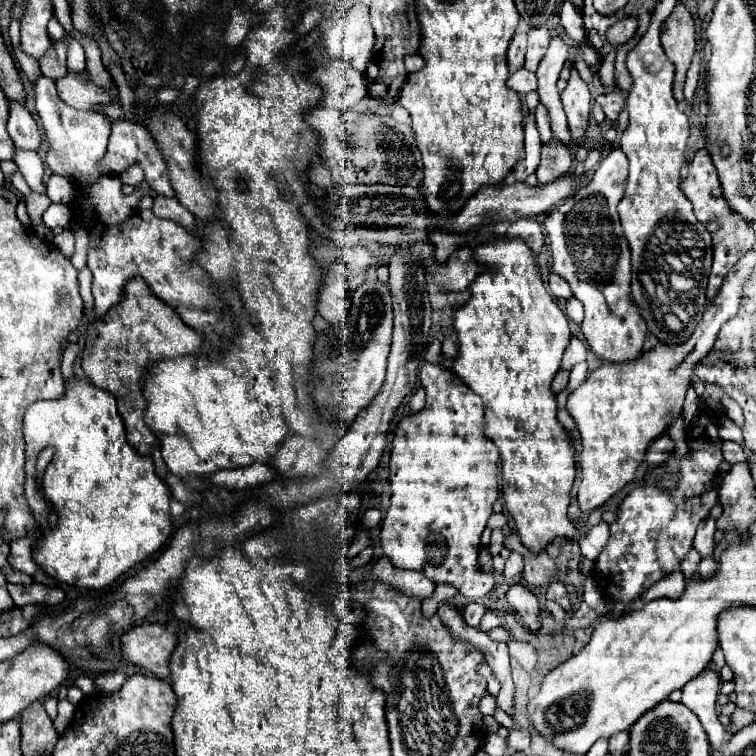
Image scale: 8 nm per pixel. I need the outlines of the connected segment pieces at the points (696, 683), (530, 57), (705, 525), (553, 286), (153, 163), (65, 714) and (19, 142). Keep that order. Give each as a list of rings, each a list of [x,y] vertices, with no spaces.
[[[707,669],[707,671],[699,673],[697,677],[693,677],[683,687],[683,697],[681,697],[681,703],[699,717],[699,721],[709,737],[711,749],[721,749],[723,737],[725,737],[725,729],[719,723],[717,711],[715,711],[719,683],[721,683],[719,675],[711,669]]]
[[[547,27],[529,31],[529,47],[527,47],[527,59],[525,59],[525,67],[529,71],[537,71],[547,47],[549,47],[549,39],[551,37],[549,37]]]
[[[709,515],[707,519],[701,521],[699,529],[697,529],[697,535],[693,539],[693,547],[697,549],[697,553],[701,557],[705,555],[713,555],[713,549],[715,549],[715,543],[713,543],[713,533],[717,531],[717,525],[715,525],[715,519]]]
[[[551,273],[548,278],[548,290],[552,296],[565,296],[568,299],[572,296],[569,284],[559,275]]]
[[[119,119],[111,123],[111,137],[109,137],[109,145],[107,145],[107,153],[103,157],[103,161],[99,161],[99,173],[101,175],[121,175],[127,167],[131,165],[139,165],[145,173],[145,181],[149,183],[149,187],[165,197],[175,197],[175,191],[171,189],[171,183],[167,181],[167,165],[163,161],[163,155],[159,153],[155,141],[151,139],[149,131],[135,121],[127,121],[127,119]]]
[[[59,699],[59,715],[57,715],[57,723],[59,723],[59,731],[61,731],[61,733],[69,727],[71,717],[73,717],[73,711],[75,711],[75,705],[71,705],[67,699]]]
[[[11,101],[11,113],[9,113],[7,131],[9,131],[9,137],[13,139],[17,149],[37,151],[39,145],[41,145],[41,133],[37,129],[35,119],[25,109],[25,105],[19,105],[15,101]]]

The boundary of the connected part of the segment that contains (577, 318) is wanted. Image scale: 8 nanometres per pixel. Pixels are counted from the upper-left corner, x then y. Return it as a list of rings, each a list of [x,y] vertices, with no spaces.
[[[571,297],[566,302],[565,314],[573,323],[581,323],[583,321],[583,305],[575,297]]]

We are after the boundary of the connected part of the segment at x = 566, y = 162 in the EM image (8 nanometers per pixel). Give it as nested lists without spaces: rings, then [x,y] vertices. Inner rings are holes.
[[[549,141],[541,147],[541,165],[537,169],[537,179],[540,184],[548,184],[561,177],[571,167],[571,153],[569,149],[563,149],[557,141]]]

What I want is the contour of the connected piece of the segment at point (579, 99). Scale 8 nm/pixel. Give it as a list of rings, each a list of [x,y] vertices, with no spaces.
[[[571,67],[571,79],[565,91],[561,93],[561,103],[567,113],[573,143],[581,145],[585,141],[585,133],[591,121],[591,93],[587,83],[575,71],[575,67]]]

